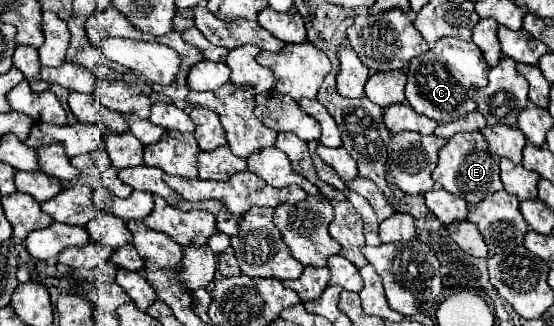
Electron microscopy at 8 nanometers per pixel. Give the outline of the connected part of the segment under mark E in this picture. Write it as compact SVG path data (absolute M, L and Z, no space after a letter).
M464 132L464 134L456 134L442 146L442 150L438 152L438 166L434 168L432 178L446 192L466 200L468 204L476 204L482 198L504 188L500 182L498 164L500 158L496 154L490 154L486 140L480 132Z

